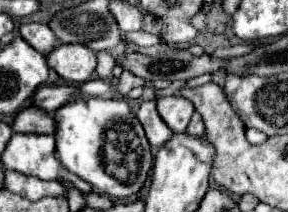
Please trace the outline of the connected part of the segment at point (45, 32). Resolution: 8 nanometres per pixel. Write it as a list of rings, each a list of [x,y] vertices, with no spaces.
[[[23,24],[21,38],[27,40],[37,52],[41,52],[45,56],[51,54],[51,50],[55,50],[55,46],[57,46],[57,36],[45,24]]]

